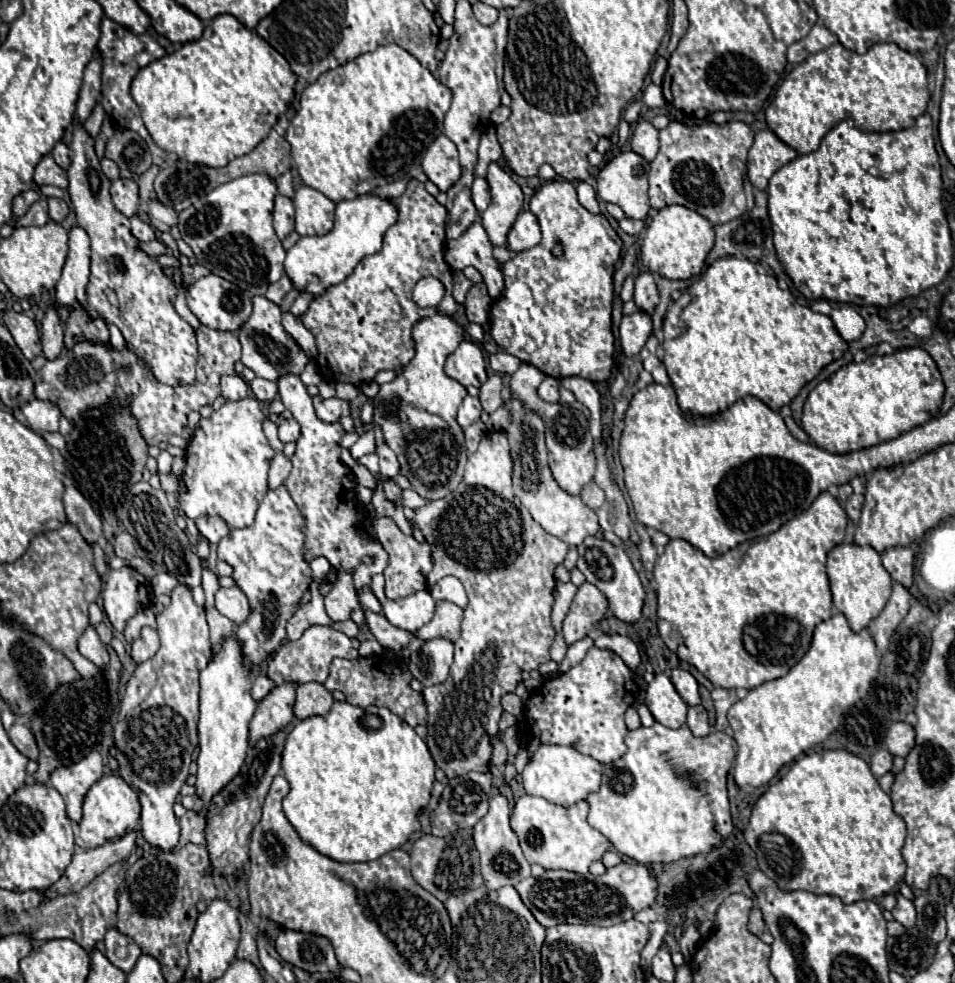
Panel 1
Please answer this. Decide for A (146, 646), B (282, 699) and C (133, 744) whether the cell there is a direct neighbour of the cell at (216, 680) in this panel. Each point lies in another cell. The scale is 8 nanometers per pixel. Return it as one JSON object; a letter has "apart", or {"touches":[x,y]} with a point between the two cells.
{"A":"apart","B":{"touches":[249,723]},"C":{"touches":[198,700]}}

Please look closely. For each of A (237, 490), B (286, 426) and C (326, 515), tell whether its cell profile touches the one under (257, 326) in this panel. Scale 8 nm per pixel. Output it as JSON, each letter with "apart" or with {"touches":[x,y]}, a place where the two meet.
{"A":"apart","B":"apart","C":{"touches":[287,373]}}

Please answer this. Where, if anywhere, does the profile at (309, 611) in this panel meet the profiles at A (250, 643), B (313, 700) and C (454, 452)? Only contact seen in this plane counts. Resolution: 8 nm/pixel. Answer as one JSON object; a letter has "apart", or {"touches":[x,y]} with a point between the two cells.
{"A":{"touches":[288,621]},"B":"apart","C":"apart"}

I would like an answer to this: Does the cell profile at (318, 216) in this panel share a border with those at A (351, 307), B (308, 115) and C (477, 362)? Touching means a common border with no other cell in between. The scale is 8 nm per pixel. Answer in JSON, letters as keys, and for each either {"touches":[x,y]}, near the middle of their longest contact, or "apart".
{"A":"apart","B":{"touches":[321,192]},"C":"apart"}

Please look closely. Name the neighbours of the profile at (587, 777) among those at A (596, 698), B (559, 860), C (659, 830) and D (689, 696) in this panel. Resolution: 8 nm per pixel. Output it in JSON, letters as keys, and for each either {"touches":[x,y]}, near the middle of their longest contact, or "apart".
{"A":{"touches":[575,749]},"B":{"touches":[552,801]},"C":{"touches":[599,784]},"D":"apart"}

